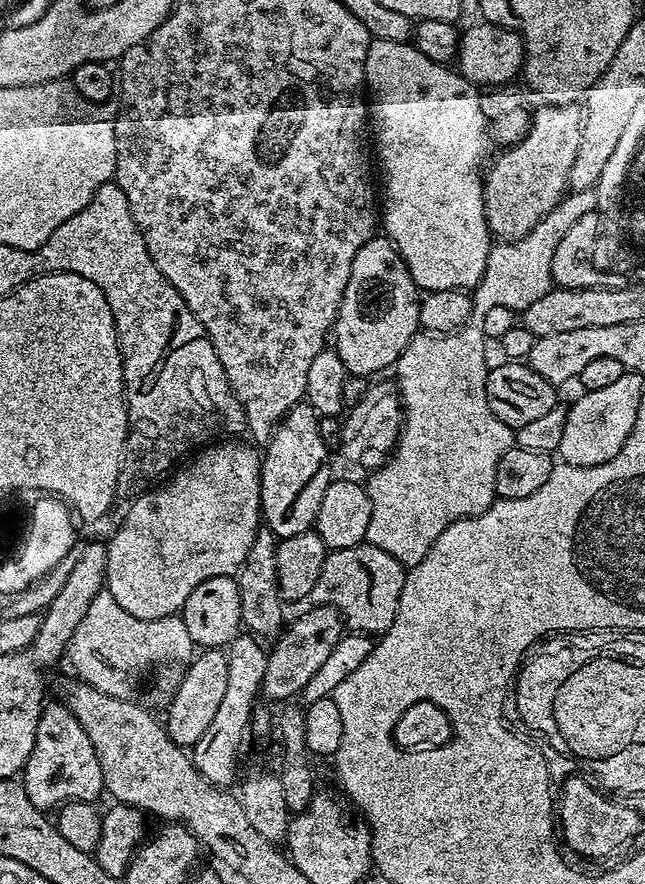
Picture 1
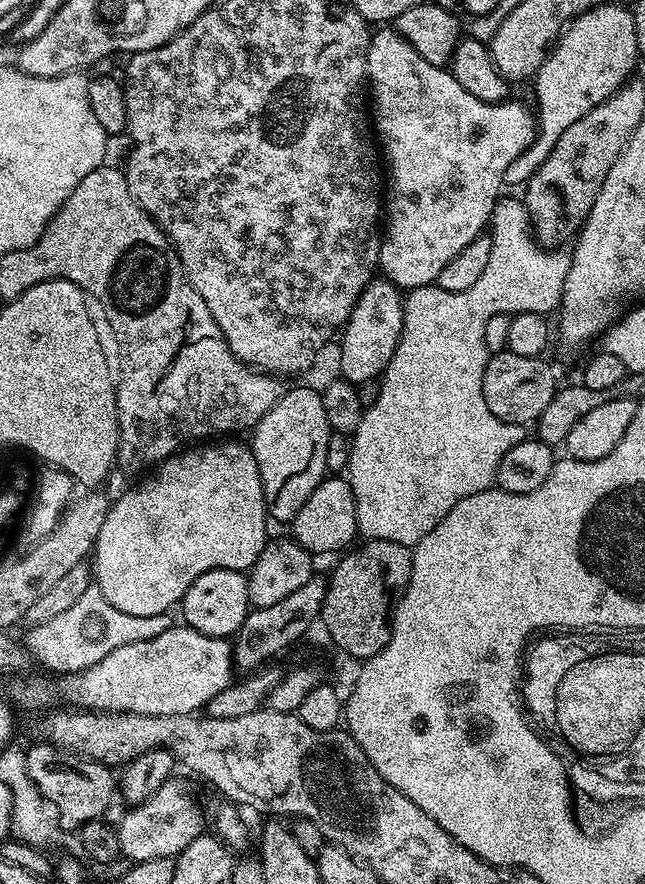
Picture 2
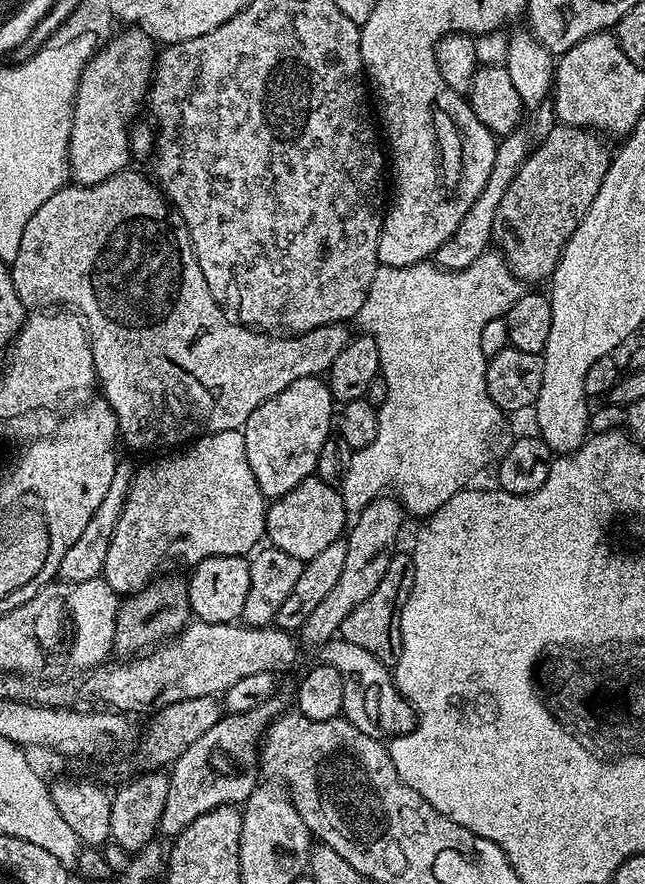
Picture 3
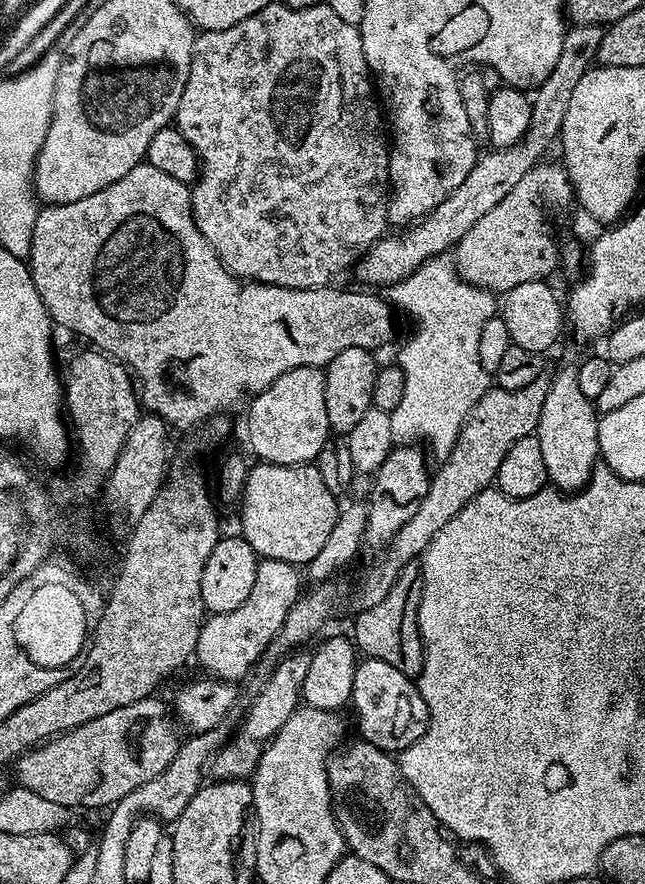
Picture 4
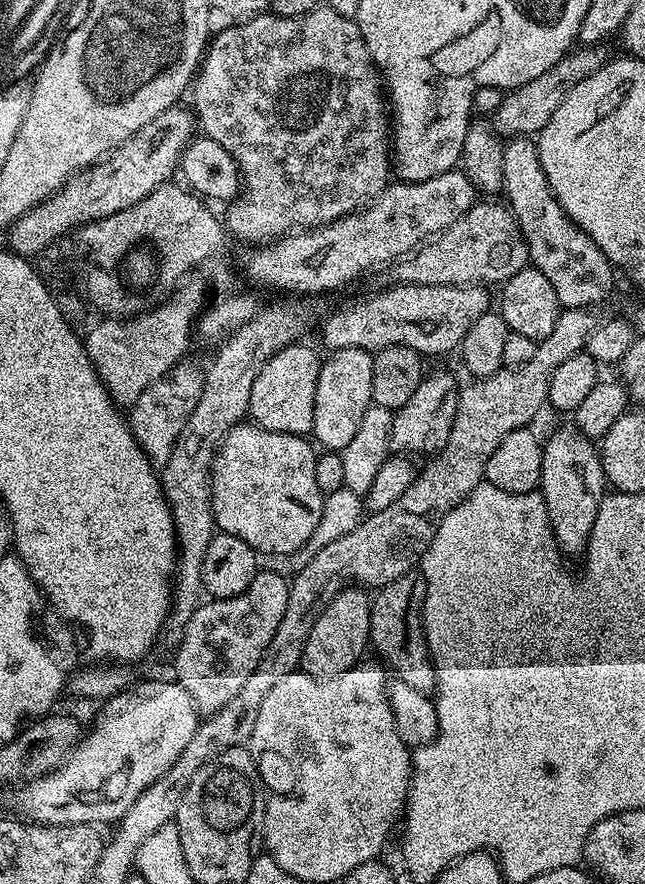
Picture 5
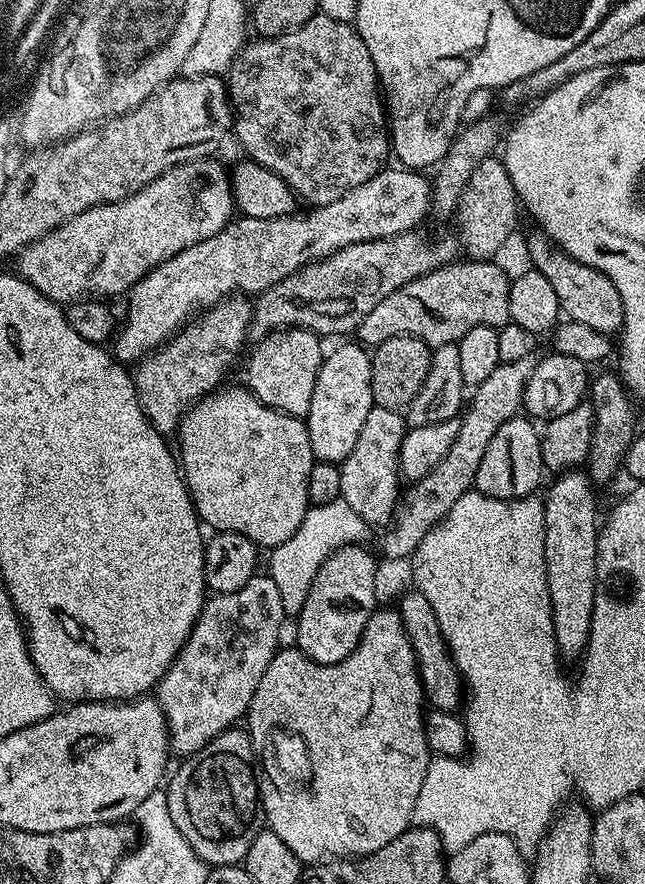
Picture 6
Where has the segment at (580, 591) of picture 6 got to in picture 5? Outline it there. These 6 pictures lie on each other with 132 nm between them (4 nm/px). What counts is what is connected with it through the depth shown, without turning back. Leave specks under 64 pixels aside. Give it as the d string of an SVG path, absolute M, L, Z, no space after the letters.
M574 426L560 428L549 440L543 441L542 447L542 470L540 471L539 492L546 502L546 514L550 518L552 533L565 557L572 558L585 551L588 546L588 539L594 530L594 518L598 518L600 504L606 495L606 481L604 478L604 467L600 461L599 447L588 437L584 436Z

